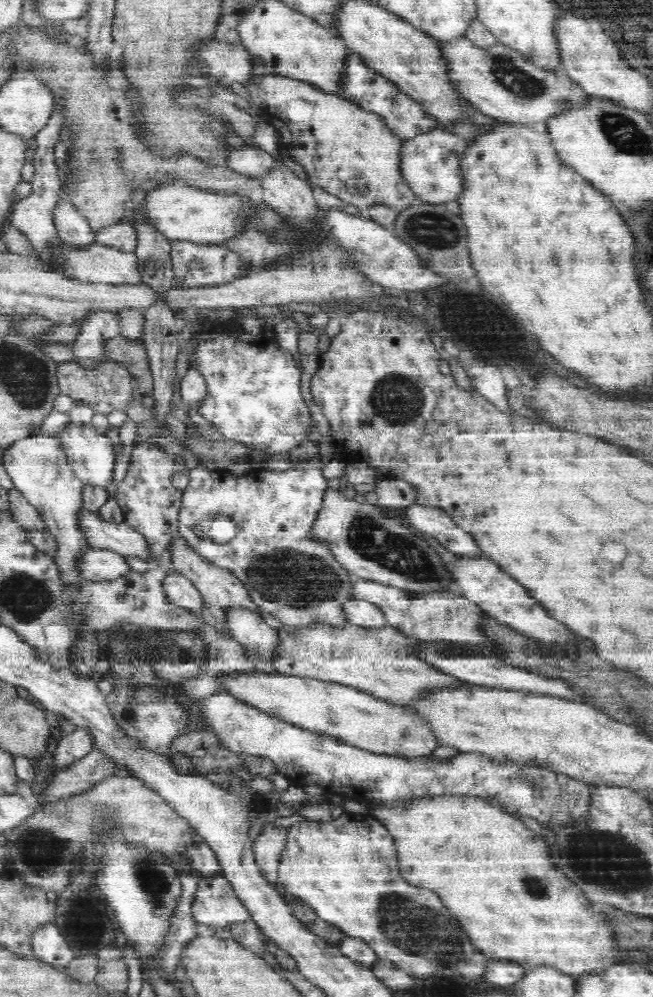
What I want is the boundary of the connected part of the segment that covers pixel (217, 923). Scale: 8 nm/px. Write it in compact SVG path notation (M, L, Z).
M224 875L202 877L192 913L194 913L194 917L200 923L204 923L214 931L220 928L228 929L227 924L232 921L247 921L252 919L250 909L244 905L242 899L240 899L240 895L236 893L236 890L232 887L232 883Z

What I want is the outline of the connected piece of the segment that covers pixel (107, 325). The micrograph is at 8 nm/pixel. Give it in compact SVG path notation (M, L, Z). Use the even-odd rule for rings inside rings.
M88 310L79 321L79 331L72 344L73 354L76 359L88 358L88 360L105 360L106 344L108 340L119 336L119 324L117 316L108 310Z

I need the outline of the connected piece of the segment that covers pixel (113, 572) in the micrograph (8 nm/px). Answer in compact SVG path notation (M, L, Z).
M90 549L82 562L82 572L92 582L110 582L132 572L132 565L123 554L112 549Z

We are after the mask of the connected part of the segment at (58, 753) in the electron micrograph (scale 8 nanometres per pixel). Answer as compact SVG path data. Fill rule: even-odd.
M76 728L71 734L65 734L58 742L54 753L56 766L62 770L86 756L93 748L94 729Z

